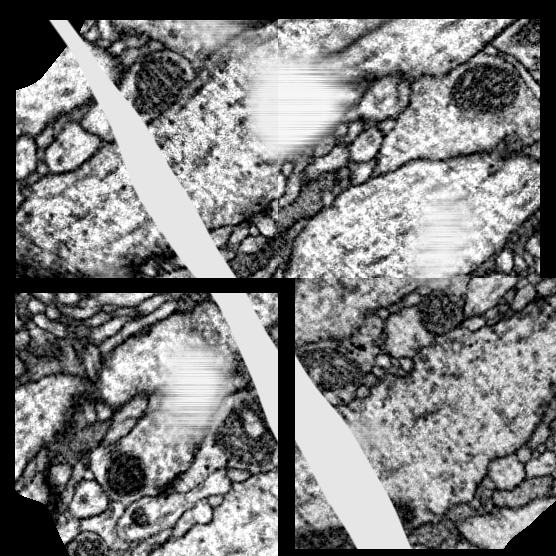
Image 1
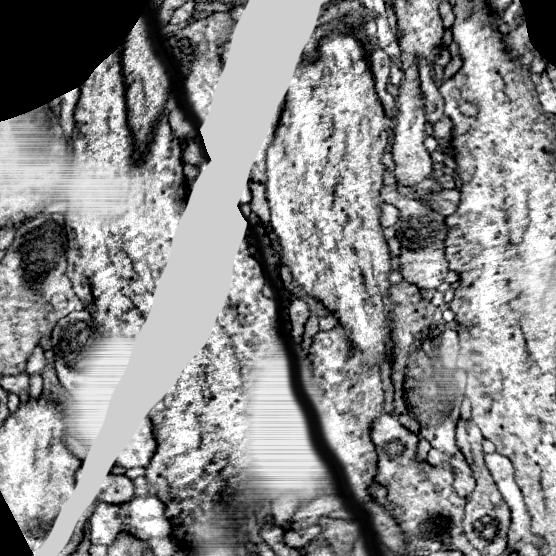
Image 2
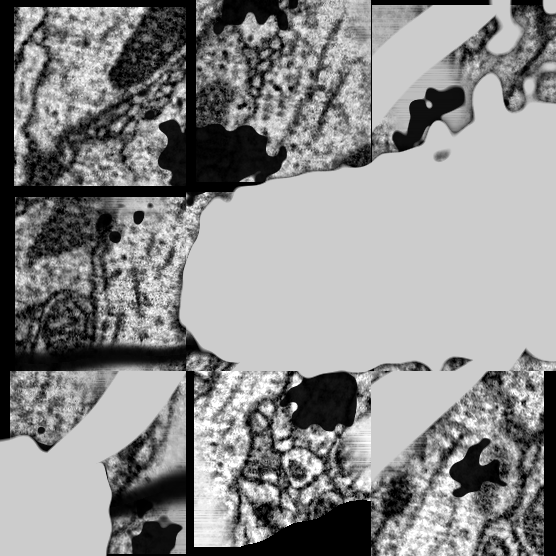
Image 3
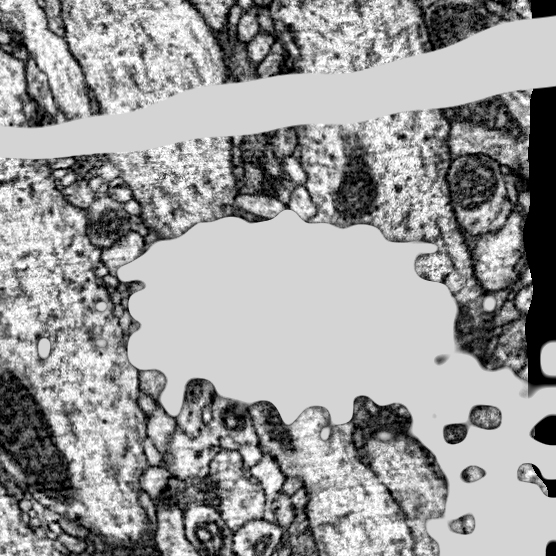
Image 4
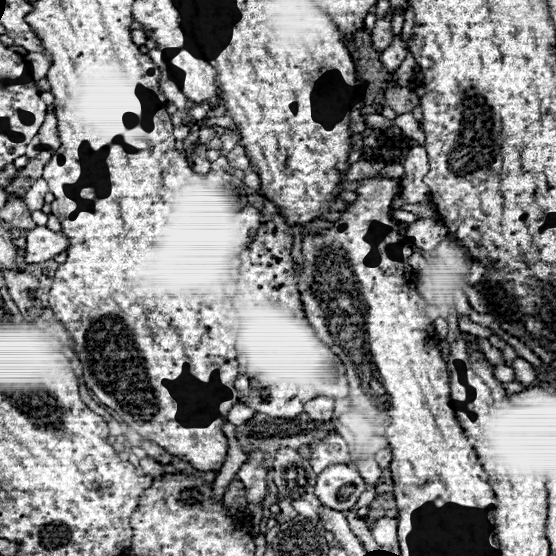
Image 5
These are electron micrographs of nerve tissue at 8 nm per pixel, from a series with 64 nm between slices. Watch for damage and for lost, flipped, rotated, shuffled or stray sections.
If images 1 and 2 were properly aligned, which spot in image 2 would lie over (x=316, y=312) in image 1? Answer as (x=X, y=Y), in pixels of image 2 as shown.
(x=379, y=337)

